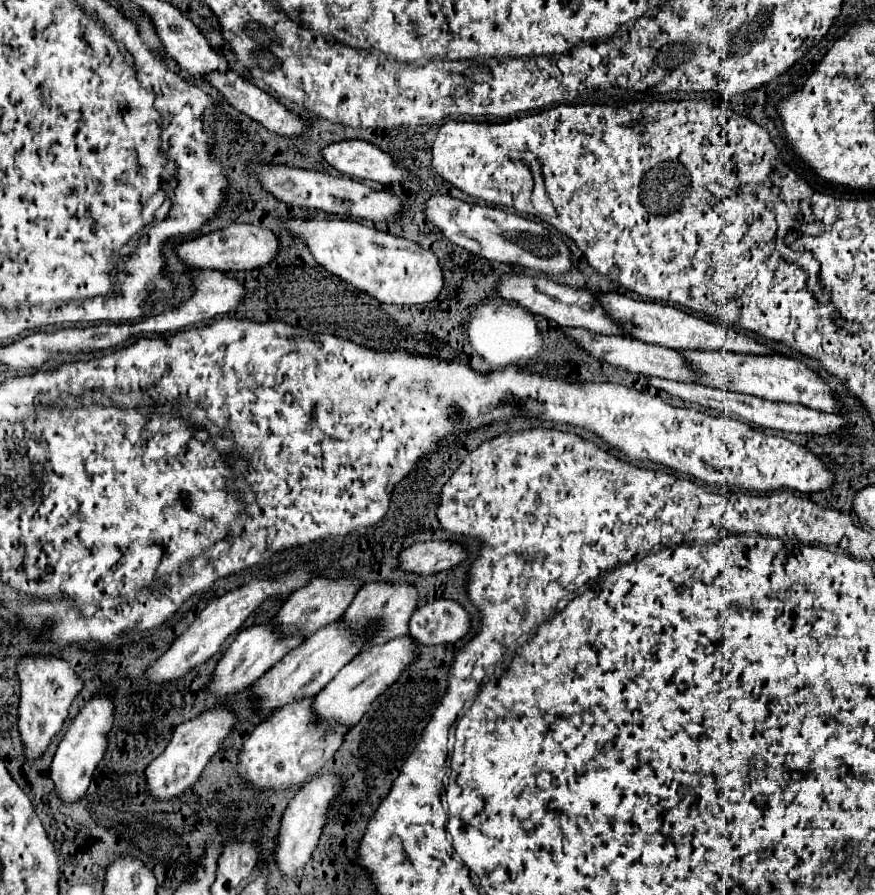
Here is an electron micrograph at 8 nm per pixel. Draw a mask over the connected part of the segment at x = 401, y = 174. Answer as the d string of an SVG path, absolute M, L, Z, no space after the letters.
M339 141L327 145L321 151L321 157L331 167L339 169L343 175L349 175L353 179L369 179L381 185L391 185L409 177L405 169L395 167L391 157L369 141Z

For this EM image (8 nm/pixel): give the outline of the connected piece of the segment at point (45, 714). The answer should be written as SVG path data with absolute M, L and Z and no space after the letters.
M25 657L17 663L17 675L21 681L21 703L19 703L19 733L23 743L23 757L33 763L37 761L53 737L61 731L63 721L69 715L71 701L83 687L83 681L69 669L67 661L45 659L45 657Z

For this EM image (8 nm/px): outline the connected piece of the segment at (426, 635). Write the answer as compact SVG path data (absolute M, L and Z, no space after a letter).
M439 599L415 611L409 621L409 631L425 645L455 643L469 631L469 615L459 603Z

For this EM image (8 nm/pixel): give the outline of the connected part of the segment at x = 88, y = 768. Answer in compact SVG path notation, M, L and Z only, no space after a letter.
M101 691L97 697L87 701L85 707L79 711L79 715L71 721L51 763L51 779L55 783L55 793L63 803L73 805L85 797L93 771L107 749L107 733L111 729L111 723L113 723L113 703L107 691Z

